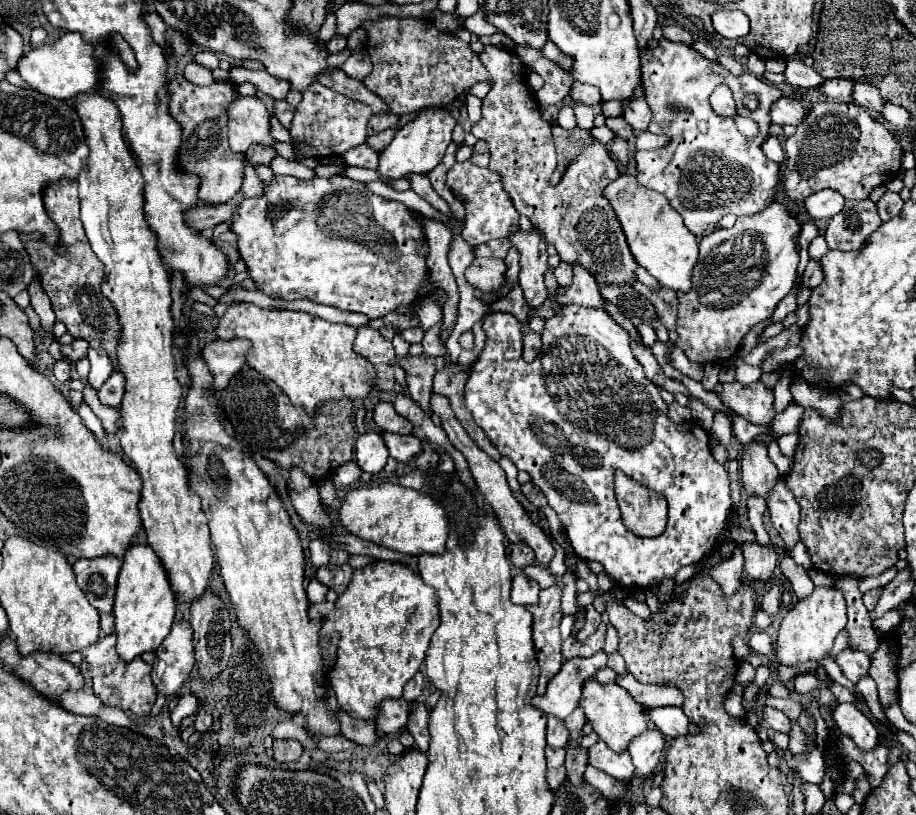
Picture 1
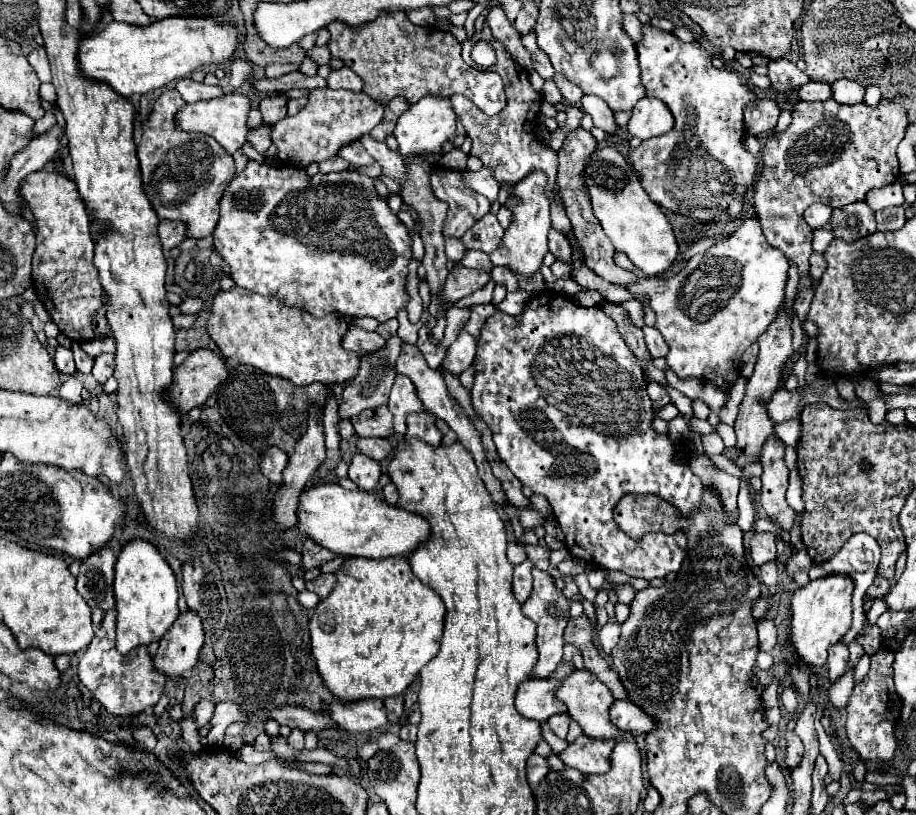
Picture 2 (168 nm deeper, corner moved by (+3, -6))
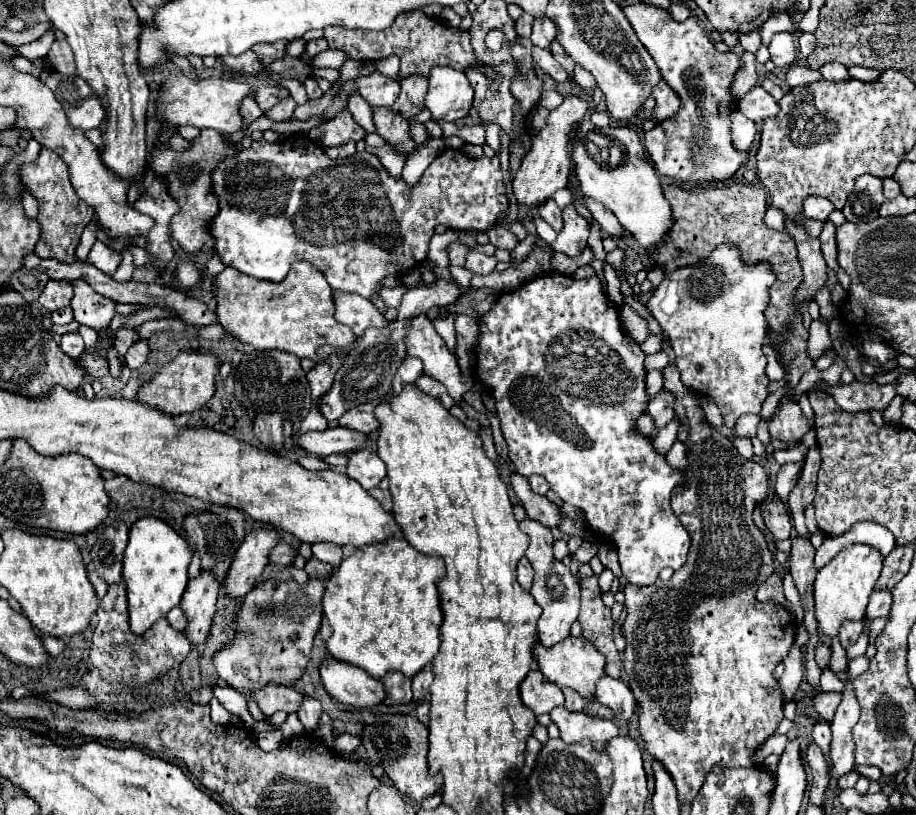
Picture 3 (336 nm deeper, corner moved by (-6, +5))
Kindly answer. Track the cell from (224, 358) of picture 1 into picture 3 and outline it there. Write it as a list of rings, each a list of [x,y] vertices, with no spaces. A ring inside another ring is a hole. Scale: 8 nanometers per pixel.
[[[178,354],[170,364],[162,366],[148,382],[138,388],[136,400],[170,416],[200,410],[214,394],[214,378],[218,374],[218,358],[214,354]]]

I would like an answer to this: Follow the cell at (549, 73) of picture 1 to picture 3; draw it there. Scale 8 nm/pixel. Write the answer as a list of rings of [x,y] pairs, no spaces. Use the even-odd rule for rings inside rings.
[[[538,16],[534,18],[534,26],[532,26],[532,36],[530,40],[540,46],[540,48],[550,48],[550,42],[556,36],[556,26],[548,16]]]

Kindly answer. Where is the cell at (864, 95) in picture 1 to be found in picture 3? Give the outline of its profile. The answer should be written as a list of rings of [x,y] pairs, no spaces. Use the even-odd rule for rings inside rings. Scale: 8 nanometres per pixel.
[[[826,62],[826,64],[820,66],[818,72],[822,74],[824,80],[834,80],[834,82],[836,82],[836,80],[846,80],[846,78],[850,78],[848,72],[846,72],[846,66],[842,66],[840,62]]]

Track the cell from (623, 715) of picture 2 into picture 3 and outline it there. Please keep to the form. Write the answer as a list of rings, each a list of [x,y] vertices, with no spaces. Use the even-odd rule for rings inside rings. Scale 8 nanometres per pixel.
[[[602,676],[596,684],[596,702],[612,708],[614,716],[618,720],[630,720],[630,716],[636,712],[638,704],[632,696],[632,690],[628,688],[628,684],[620,678],[610,678],[610,676]]]

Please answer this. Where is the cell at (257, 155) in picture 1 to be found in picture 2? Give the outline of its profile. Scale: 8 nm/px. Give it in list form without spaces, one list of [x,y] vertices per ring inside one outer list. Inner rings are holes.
[[[263,125],[261,129],[251,129],[249,131],[249,137],[247,137],[247,141],[251,143],[251,147],[253,149],[257,149],[259,153],[267,153],[267,149],[269,149],[269,145],[271,145],[271,139],[269,139],[269,125]]]

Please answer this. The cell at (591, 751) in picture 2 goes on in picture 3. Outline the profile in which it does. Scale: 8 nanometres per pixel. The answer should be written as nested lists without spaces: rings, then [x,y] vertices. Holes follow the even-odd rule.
[[[558,706],[550,712],[552,722],[560,730],[560,738],[566,742],[576,742],[582,738],[590,738],[596,750],[602,750],[610,738],[618,734],[618,728],[612,720],[602,720],[588,716],[584,712],[570,712],[564,706]]]

